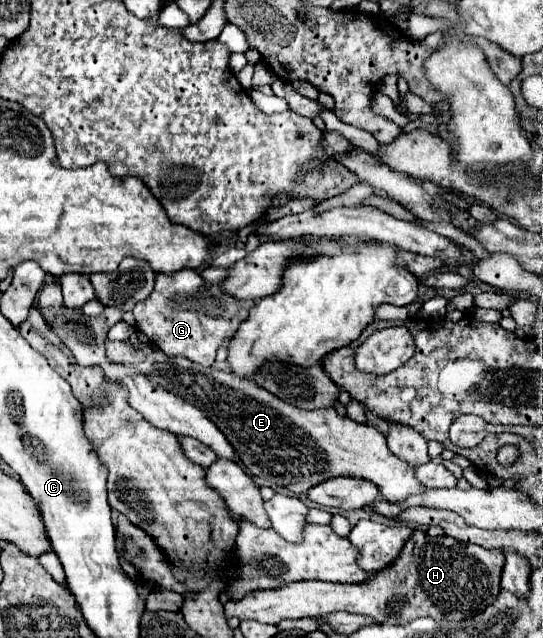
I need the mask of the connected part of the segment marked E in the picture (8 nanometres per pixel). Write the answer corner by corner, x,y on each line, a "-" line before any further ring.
105,337
105,351
111,363
131,367
159,383
159,387
199,407
235,447
241,463
255,477
257,485
285,487
299,495
321,481
347,475
371,479
387,501
401,501
423,489
415,479
415,467
395,457
377,429
343,417
333,407
315,411
299,409
271,395
251,379
191,363
191,359
183,359
183,355
163,355
163,351
151,345
135,351
127,341
111,341

